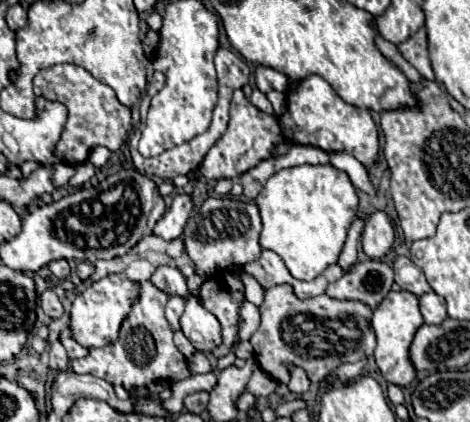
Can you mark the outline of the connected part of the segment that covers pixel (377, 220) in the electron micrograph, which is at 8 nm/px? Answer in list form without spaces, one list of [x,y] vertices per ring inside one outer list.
[[[374,212],[368,216],[362,232],[362,248],[368,258],[382,258],[392,248],[394,226],[384,212]]]

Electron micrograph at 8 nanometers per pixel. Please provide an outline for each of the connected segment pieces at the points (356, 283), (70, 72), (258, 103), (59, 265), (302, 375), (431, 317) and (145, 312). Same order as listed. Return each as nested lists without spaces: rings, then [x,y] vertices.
[[[364,260],[354,264],[340,280],[326,288],[332,298],[352,298],[376,308],[394,284],[392,268],[382,260]]]
[[[58,64],[46,70],[40,70],[34,78],[34,94],[48,100],[64,102],[68,108],[68,122],[62,132],[62,140],[56,146],[56,154],[70,164],[80,164],[88,158],[94,146],[108,146],[112,152],[122,148],[128,138],[130,128],[130,110],[122,106],[114,90],[98,82],[88,70],[76,64]]]
[[[254,90],[252,92],[252,98],[250,98],[250,102],[256,106],[256,108],[260,108],[260,110],[264,110],[266,114],[274,114],[272,112],[272,104],[268,102],[268,98],[260,92],[260,90]]]
[[[54,260],[54,262],[48,264],[48,268],[58,280],[66,280],[70,276],[70,266],[68,266],[66,260]]]
[[[294,368],[290,376],[292,376],[290,382],[288,382],[290,392],[294,392],[294,394],[304,394],[304,392],[310,388],[310,380],[308,380],[308,376],[306,376],[306,372],[304,372],[302,368]]]
[[[428,292],[428,294],[422,294],[418,300],[420,300],[420,312],[426,324],[442,324],[448,318],[446,302],[438,294]]]
[[[144,282],[142,294],[138,302],[132,306],[130,316],[124,320],[120,328],[120,338],[104,348],[92,348],[86,358],[72,360],[72,370],[76,374],[92,374],[104,378],[110,384],[124,386],[130,394],[134,388],[150,386],[156,380],[178,382],[188,378],[192,372],[186,364],[186,358],[172,342],[172,328],[166,320],[162,320],[162,310],[168,302],[168,296],[160,292],[152,282]]]

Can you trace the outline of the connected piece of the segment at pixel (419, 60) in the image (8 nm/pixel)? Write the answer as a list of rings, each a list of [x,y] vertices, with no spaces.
[[[420,28],[416,34],[412,34],[406,42],[402,42],[402,44],[398,46],[398,50],[402,52],[402,56],[404,56],[426,80],[434,80],[434,72],[432,72],[430,58],[428,58],[426,28]]]

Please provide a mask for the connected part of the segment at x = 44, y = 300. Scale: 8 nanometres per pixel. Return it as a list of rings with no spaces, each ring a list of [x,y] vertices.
[[[46,290],[42,296],[40,296],[40,304],[42,304],[42,310],[50,316],[50,318],[60,318],[64,314],[64,306],[62,302],[58,300],[56,292],[54,290]]]

